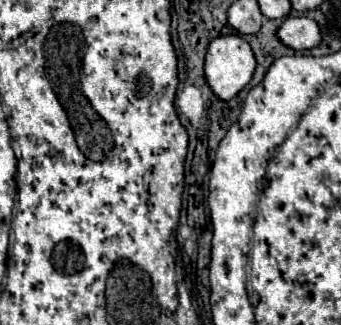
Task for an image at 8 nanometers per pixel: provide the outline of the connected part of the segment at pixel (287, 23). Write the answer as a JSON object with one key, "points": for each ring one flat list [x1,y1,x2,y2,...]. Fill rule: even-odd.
{"points":[[288,16,278,28,278,38,292,50,310,50,318,46,320,32,318,24,306,16]]}

